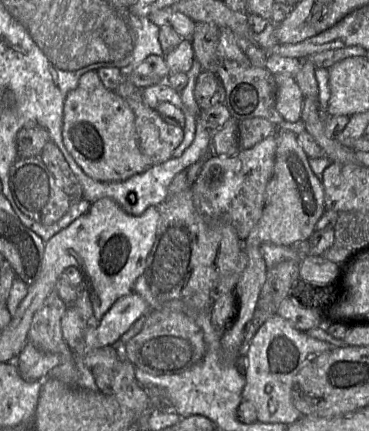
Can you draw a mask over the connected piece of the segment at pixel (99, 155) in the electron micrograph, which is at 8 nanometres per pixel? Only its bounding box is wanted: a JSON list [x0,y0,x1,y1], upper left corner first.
[63,70,153,182]

